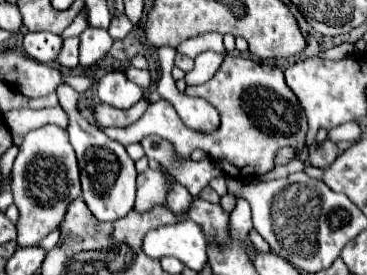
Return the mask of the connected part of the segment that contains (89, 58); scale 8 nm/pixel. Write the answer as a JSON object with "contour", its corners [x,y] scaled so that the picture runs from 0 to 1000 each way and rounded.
{"contour":[[[240,98],[215,138],[215,218],[223,244],[251,244],[272,229],[305,171],[305,135],[289,105],[272,98]]]}

